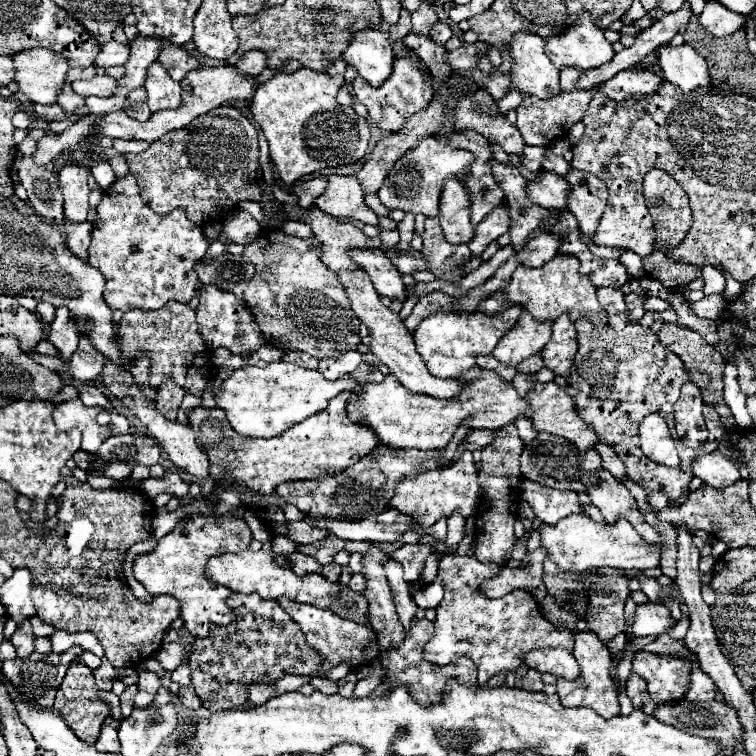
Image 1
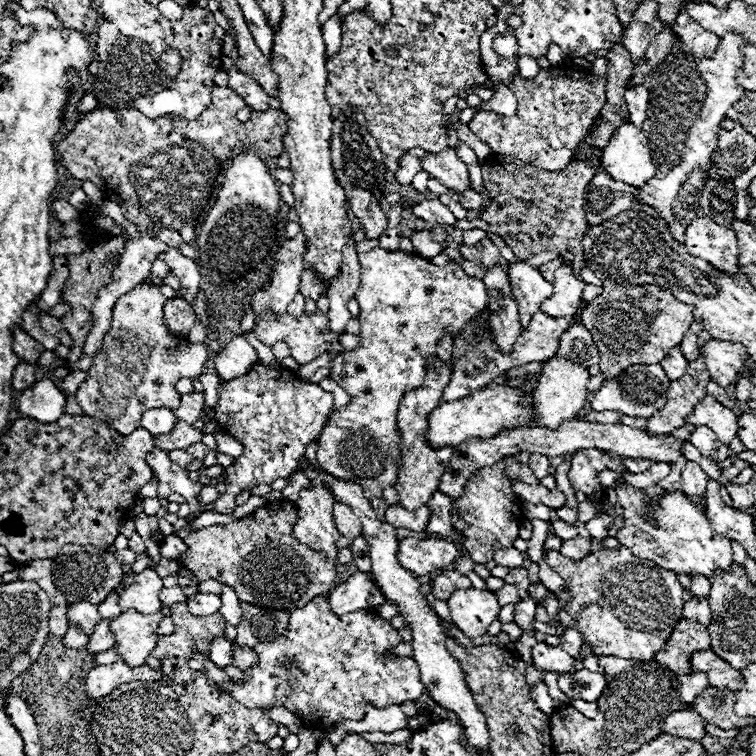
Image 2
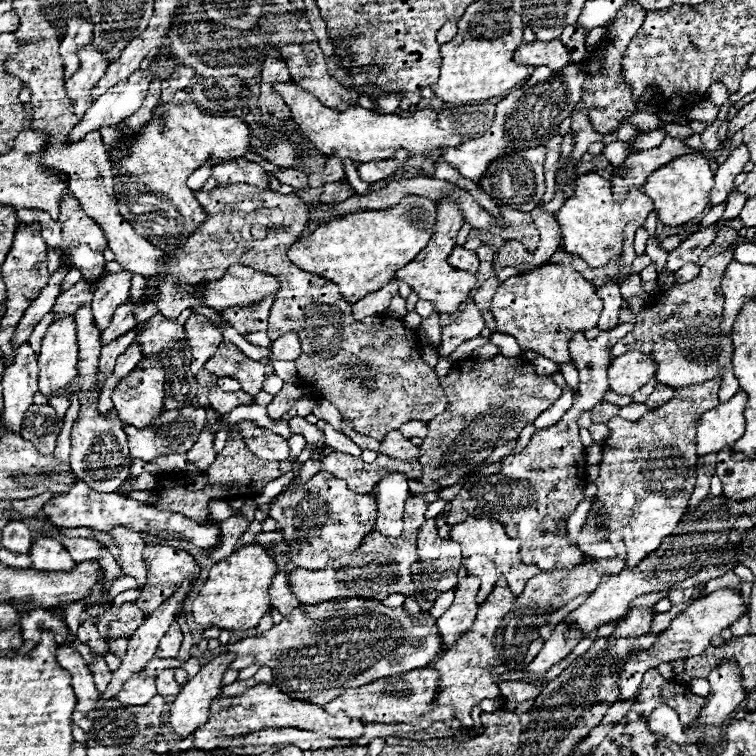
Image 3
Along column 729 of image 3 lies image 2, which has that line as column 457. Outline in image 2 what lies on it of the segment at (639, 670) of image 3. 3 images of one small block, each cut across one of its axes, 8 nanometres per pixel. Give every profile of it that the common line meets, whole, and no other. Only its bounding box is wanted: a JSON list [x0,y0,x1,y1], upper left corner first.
[448,588,500,638]

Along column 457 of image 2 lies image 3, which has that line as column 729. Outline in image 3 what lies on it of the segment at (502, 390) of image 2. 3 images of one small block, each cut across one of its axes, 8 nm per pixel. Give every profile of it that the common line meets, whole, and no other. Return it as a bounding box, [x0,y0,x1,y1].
[696,390,746,456]

